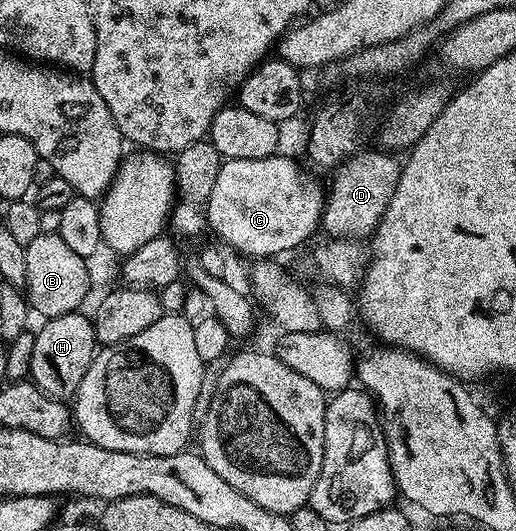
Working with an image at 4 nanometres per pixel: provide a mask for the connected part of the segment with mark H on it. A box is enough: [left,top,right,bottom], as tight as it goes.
[30,311,98,400]

